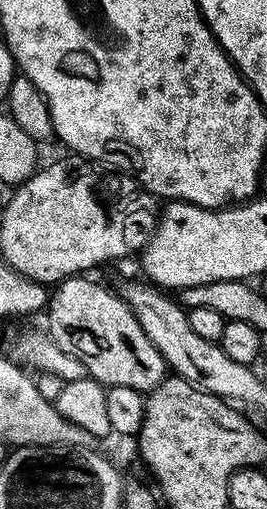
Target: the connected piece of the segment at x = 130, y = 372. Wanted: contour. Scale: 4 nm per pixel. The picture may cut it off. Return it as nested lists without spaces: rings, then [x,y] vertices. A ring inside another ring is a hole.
[[[89,276],[64,278],[56,283],[54,290],[57,291],[54,294],[52,291],[47,298],[48,337],[62,352],[81,360],[86,365],[88,377],[94,378],[106,388],[122,386],[123,388],[135,388],[142,392],[154,390],[166,378],[167,367],[163,355],[147,338],[143,328],[140,327],[139,320],[136,319],[132,309],[120,293],[112,294],[107,287],[92,282]]]

